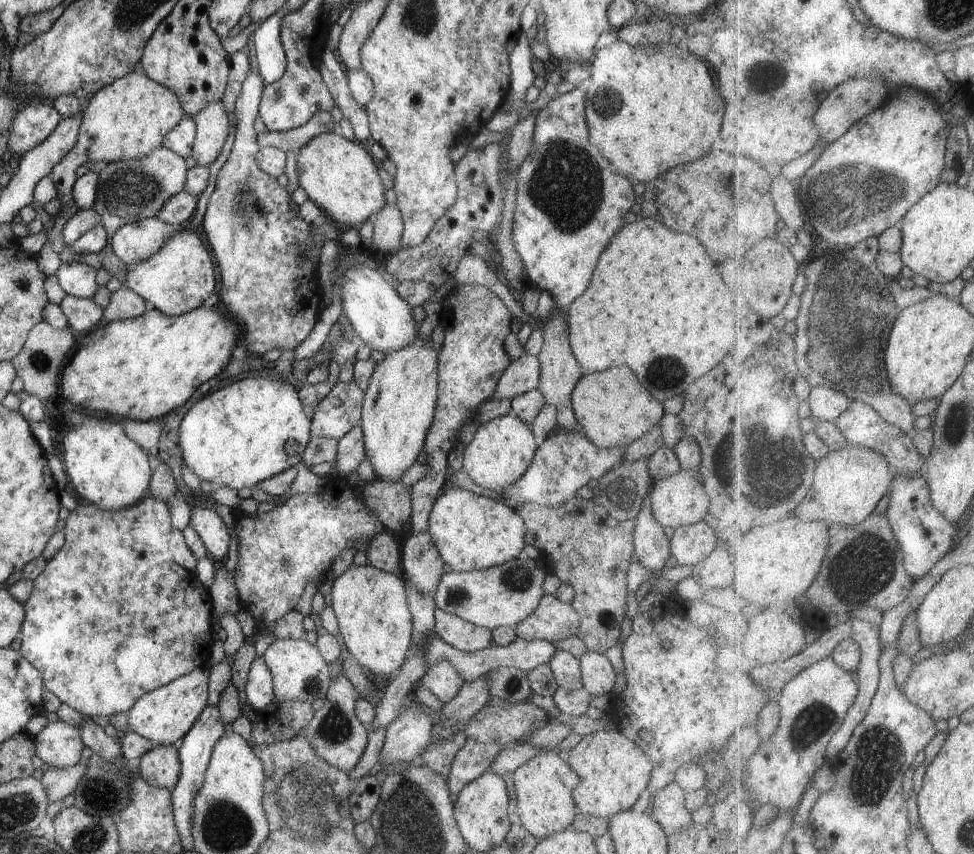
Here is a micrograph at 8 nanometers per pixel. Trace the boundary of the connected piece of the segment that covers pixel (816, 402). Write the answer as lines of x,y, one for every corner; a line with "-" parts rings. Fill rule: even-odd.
824,385
813,387
808,398
814,419
833,423
853,405
853,401
845,392

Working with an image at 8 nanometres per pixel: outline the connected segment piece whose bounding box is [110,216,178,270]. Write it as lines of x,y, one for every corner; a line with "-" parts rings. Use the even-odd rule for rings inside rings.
146,217
121,226
112,236
112,250
127,264
128,270
148,260
178,231
174,225
159,218

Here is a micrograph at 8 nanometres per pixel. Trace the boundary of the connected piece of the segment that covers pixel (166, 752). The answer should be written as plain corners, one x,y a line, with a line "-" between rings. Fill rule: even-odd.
157,745
141,756
138,770
139,776
150,786
172,790
176,786
180,767
179,754
174,745

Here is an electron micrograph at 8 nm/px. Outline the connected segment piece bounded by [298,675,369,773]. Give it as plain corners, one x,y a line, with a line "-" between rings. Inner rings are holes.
344,675
334,677
330,682
324,706
315,711
298,734
324,762
343,773
349,773
368,748
368,730
355,715
355,702
358,697
359,693
350,683
350,679

